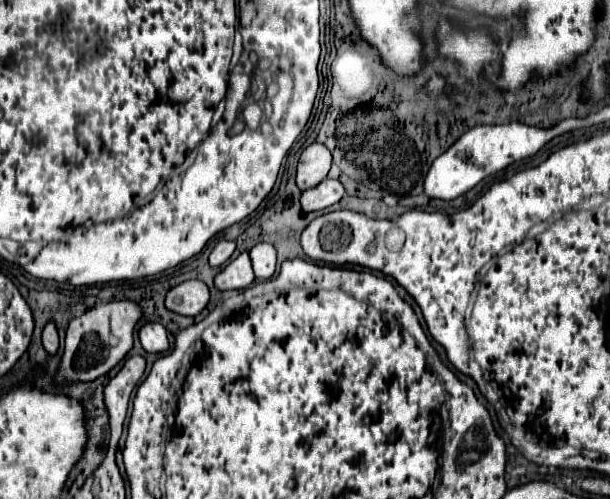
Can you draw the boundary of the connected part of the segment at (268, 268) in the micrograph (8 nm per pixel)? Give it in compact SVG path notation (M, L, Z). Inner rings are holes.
M260 242L250 250L252 268L258 280L268 280L276 270L276 250L272 244Z

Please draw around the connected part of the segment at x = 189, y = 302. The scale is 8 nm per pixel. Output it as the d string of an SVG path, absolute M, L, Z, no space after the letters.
M186 280L166 294L166 308L182 316L196 316L208 304L208 286L200 280Z

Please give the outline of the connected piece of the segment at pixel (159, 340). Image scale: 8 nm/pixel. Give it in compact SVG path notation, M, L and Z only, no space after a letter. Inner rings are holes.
M146 322L140 332L138 332L138 338L140 338L140 344L146 352L164 352L168 350L168 336L166 336L166 330L162 324L158 322Z

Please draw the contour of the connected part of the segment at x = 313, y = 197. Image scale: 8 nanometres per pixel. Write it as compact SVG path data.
M322 180L320 186L314 186L310 190L304 190L300 196L300 204L304 212L314 212L314 210L324 210L344 196L344 186L338 180Z

